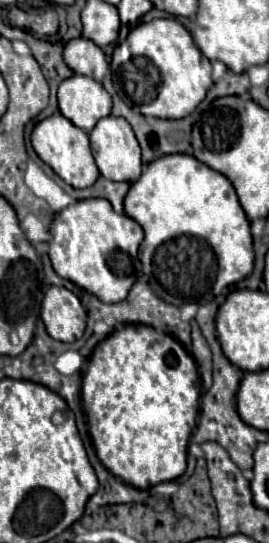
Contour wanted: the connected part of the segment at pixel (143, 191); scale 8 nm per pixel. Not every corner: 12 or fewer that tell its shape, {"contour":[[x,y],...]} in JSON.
{"contour":[[185,153],[125,197],[163,301],[205,303],[253,271],[231,181]]}

